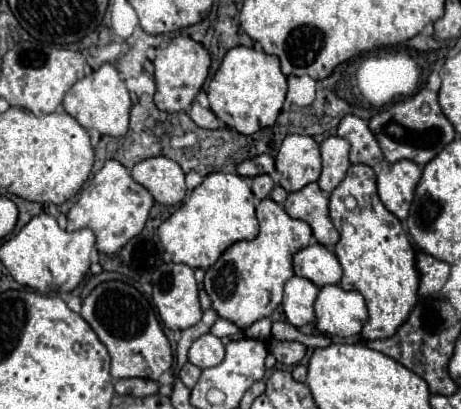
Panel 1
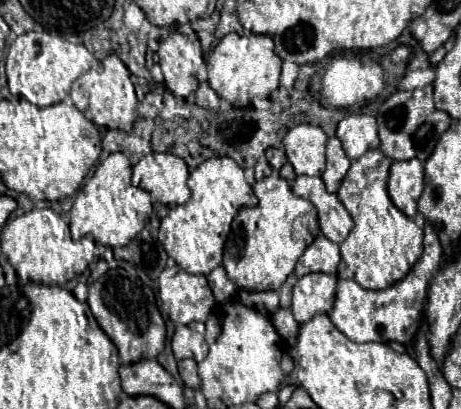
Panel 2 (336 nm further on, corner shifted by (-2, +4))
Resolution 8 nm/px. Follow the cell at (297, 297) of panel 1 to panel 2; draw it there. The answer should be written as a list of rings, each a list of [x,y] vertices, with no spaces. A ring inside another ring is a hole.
[[[326,273],[302,275],[294,285],[292,315],[298,325],[310,321],[318,313],[330,313],[336,295],[338,277]]]

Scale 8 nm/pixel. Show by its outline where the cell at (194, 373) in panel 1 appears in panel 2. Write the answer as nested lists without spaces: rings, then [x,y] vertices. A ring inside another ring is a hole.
[[[192,359],[178,361],[178,371],[180,371],[180,379],[184,381],[186,387],[192,387],[192,389],[200,387],[200,377],[196,373],[196,361],[192,361]]]

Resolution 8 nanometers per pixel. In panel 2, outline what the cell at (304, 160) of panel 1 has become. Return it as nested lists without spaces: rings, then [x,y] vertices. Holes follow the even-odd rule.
[[[298,123],[282,137],[284,153],[296,175],[320,175],[326,167],[326,135],[318,125]]]

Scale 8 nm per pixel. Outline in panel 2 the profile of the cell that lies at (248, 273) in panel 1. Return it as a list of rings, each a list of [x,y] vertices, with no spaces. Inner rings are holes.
[[[264,177],[256,181],[252,189],[258,197],[258,205],[240,209],[232,221],[232,229],[224,245],[222,265],[228,273],[228,279],[234,281],[236,287],[252,291],[276,291],[286,283],[286,277],[294,271],[294,263],[302,257],[304,249],[314,241],[316,235],[320,235],[318,215],[312,203],[296,197],[282,177]]]

